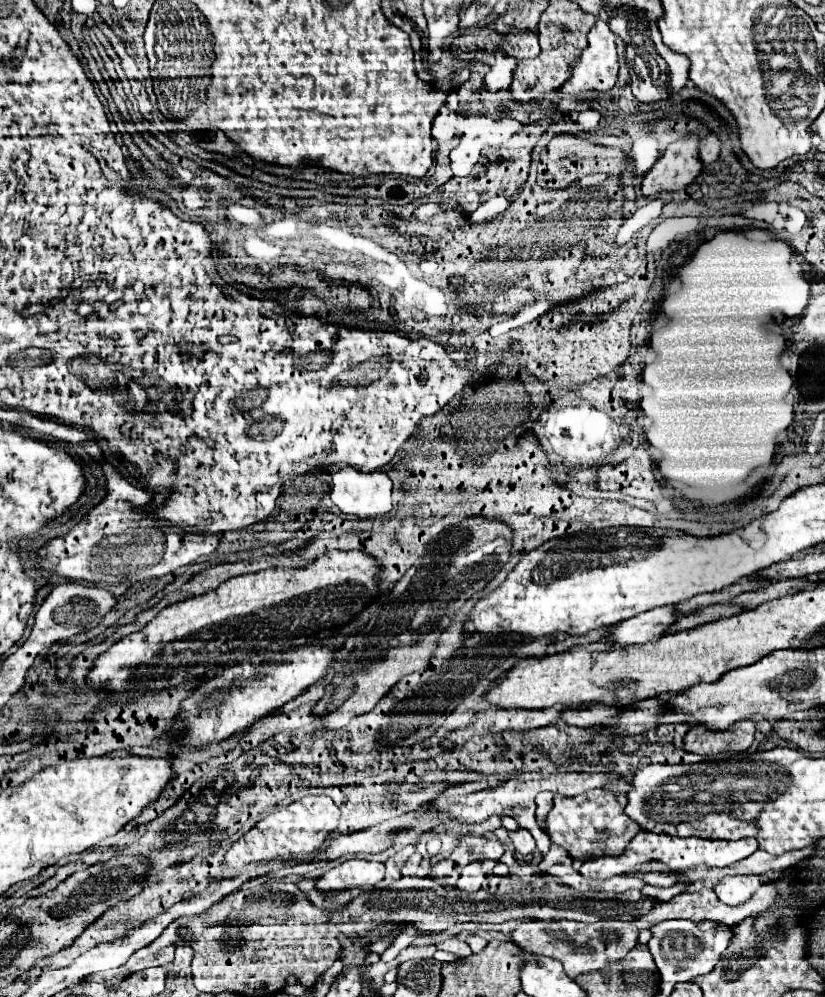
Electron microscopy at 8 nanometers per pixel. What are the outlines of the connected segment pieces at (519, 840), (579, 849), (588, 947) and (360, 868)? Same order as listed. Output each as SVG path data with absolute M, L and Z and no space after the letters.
M519 827L515 831L509 831L509 839L513 841L515 849L519 853L523 853L523 855L535 851L535 839L533 839L533 835L527 829L523 829L523 827Z
M597 789L597 799L589 795L565 797L555 793L553 809L545 817L545 831L551 843L569 851L573 859L587 861L589 857L617 857L617 853L625 853L625 845L641 831L641 825L633 821L623 809L627 805L627 793L615 793Z
M523 921L513 929L513 941L527 949L539 951L541 955L555 957L563 963L569 979L575 979L581 973L603 969L613 961L621 961L637 945L637 927L631 921L597 921L597 923L579 923L579 921Z
M347 859L341 865L333 867L319 877L317 887L323 891L329 889L347 889L347 887L373 887L385 875L383 863L373 863L365 859Z

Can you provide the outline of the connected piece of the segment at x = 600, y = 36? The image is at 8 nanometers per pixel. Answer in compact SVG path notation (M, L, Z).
M599 19L589 31L589 47L581 53L581 61L571 67L569 81L561 87L563 95L579 97L589 89L609 91L617 81L617 45L615 33Z

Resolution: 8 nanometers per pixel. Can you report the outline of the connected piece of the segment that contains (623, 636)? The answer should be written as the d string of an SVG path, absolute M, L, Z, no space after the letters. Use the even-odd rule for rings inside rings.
M671 605L639 613L637 617L631 617L629 621L621 621L619 625L615 625L615 629L609 635L609 641L617 641L621 645L657 641L661 635L669 631L669 627L679 617L683 617L683 613L679 613Z

